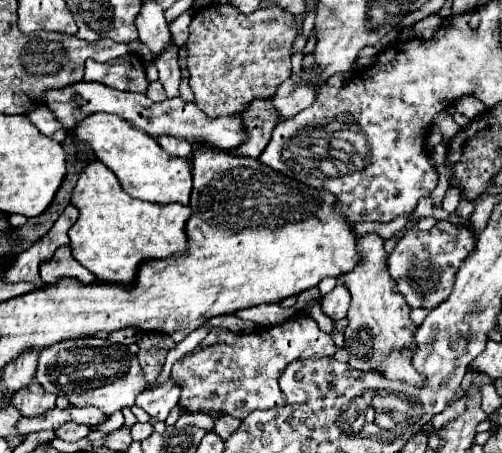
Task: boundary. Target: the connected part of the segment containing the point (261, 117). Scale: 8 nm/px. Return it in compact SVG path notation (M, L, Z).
M255 100L249 110L243 112L243 122L247 126L249 138L233 152L241 156L259 158L271 140L273 128L277 126L277 116L269 112L269 100Z

